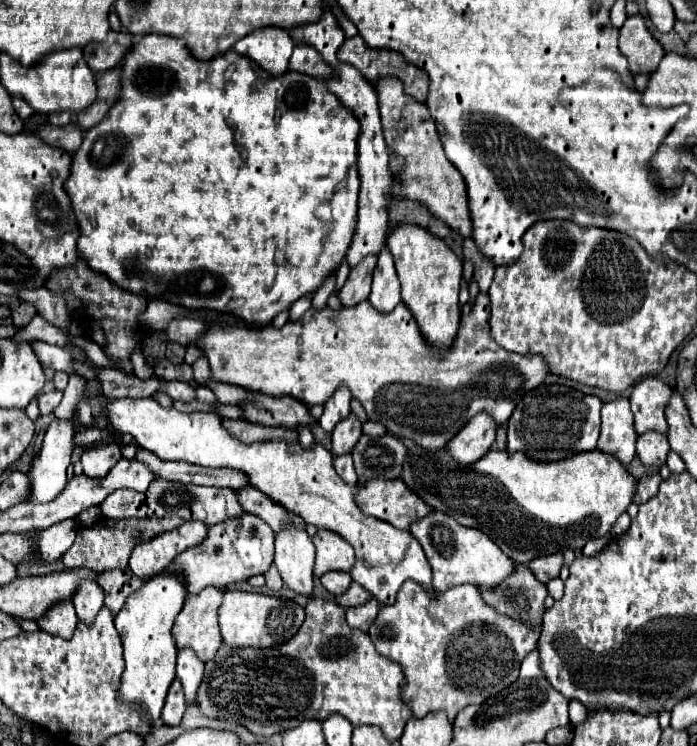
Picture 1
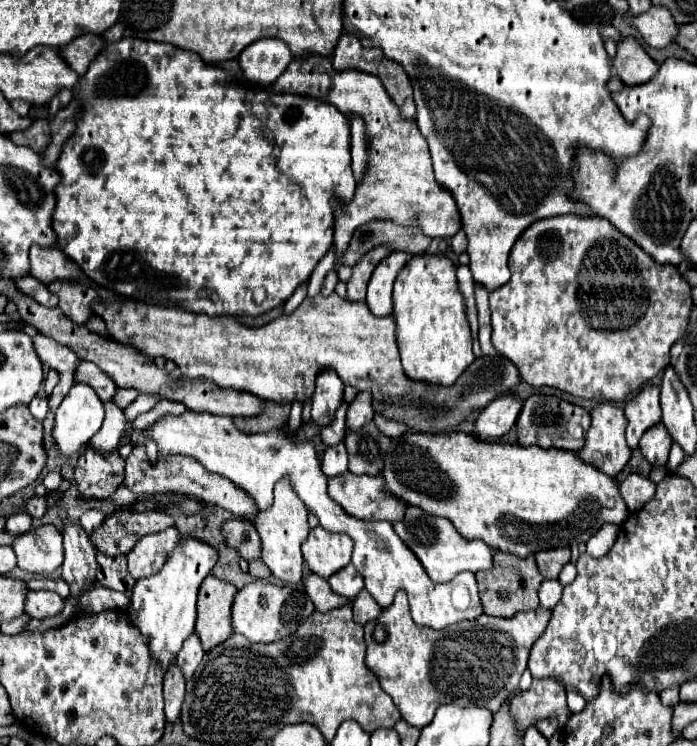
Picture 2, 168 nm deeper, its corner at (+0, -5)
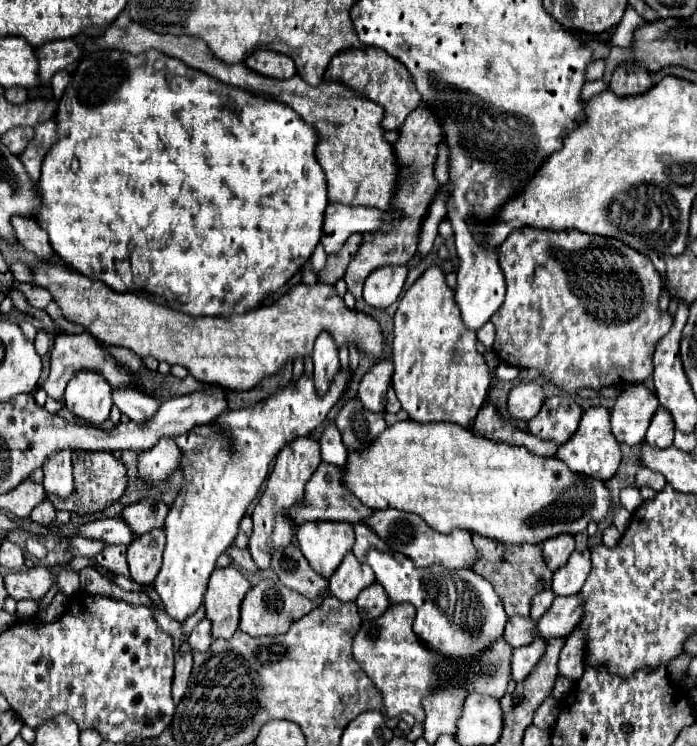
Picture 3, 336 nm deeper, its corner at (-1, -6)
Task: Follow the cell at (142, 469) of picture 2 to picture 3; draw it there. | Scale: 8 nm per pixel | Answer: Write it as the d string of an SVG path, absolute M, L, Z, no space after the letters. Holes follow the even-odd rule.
M170 438L158 440L158 444L140 454L138 472L144 482L166 480L176 468L180 468L180 448Z

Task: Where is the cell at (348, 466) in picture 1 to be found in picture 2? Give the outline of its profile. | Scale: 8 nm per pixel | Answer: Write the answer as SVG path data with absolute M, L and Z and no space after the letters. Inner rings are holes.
M343 443L327 447L323 453L323 473L327 477L337 477L347 471L347 449Z

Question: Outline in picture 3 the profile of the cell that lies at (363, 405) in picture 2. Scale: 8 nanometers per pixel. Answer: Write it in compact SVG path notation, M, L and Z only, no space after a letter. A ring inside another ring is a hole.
M384 358L364 374L364 378L358 384L358 398L362 400L366 410L372 412L384 412L386 406L386 390L390 388L394 374L394 362L390 358Z

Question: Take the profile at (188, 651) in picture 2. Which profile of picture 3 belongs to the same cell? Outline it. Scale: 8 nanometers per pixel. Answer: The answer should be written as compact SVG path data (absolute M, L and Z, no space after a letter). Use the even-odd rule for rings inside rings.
M204 616L198 626L192 630L190 638L188 638L188 646L194 650L194 652L204 652L210 648L212 644L212 622Z

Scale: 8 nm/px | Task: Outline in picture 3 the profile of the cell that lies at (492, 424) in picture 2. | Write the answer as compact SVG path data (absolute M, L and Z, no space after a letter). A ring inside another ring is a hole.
M520 382L518 386L512 388L508 396L508 412L516 420L530 420L540 412L540 408L544 406L544 400L546 400L546 394L540 384Z

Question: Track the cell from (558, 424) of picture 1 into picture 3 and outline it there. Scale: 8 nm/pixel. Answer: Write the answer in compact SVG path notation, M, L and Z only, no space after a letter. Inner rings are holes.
M572 396L548 398L542 410L528 422L528 432L540 440L554 440L558 446L568 442L580 424L582 408Z

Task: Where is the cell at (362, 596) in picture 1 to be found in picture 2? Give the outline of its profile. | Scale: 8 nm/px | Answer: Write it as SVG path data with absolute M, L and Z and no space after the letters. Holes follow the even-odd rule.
M309 575L309 577L305 579L305 591L307 591L307 595L313 599L315 607L317 607L319 611L323 611L323 613L333 611L333 609L343 607L345 603L349 603L345 597L333 593L331 587L329 587L329 583L327 583L325 579L319 579L319 575Z

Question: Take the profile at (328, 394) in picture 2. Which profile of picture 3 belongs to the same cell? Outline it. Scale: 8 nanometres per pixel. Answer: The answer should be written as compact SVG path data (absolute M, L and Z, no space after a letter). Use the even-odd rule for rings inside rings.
M320 332L312 356L314 356L314 386L320 394L324 394L330 386L334 372L340 368L338 346L328 332Z

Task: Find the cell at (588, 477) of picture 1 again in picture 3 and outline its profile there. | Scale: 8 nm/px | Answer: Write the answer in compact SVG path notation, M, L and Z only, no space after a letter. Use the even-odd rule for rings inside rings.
M396 422L388 426L368 448L348 450L342 468L344 486L372 510L396 508L420 516L436 532L464 528L506 544L540 544L562 532L584 532L588 522L600 522L612 508L610 492L602 480L572 472L558 458L540 458L524 448L494 444L452 422Z

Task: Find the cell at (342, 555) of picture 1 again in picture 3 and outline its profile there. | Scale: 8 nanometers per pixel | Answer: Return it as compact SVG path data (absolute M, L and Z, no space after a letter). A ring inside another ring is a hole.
M328 520L304 522L296 528L296 540L312 570L328 580L344 554L354 546L354 524Z

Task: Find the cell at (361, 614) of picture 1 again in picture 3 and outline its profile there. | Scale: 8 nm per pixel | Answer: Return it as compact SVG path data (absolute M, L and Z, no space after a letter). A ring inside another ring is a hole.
M374 582L372 586L364 588L364 592L360 592L360 596L356 598L356 606L358 606L358 612L364 620L370 620L370 618L378 618L382 616L388 606L390 606L390 600L388 600L388 594L384 592L384 588Z

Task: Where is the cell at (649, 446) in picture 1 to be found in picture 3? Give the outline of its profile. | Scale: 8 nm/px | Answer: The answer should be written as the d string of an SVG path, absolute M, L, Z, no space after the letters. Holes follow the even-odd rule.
M660 406L646 432L646 442L654 448L668 448L668 446L672 446L672 440L674 440L672 414Z

